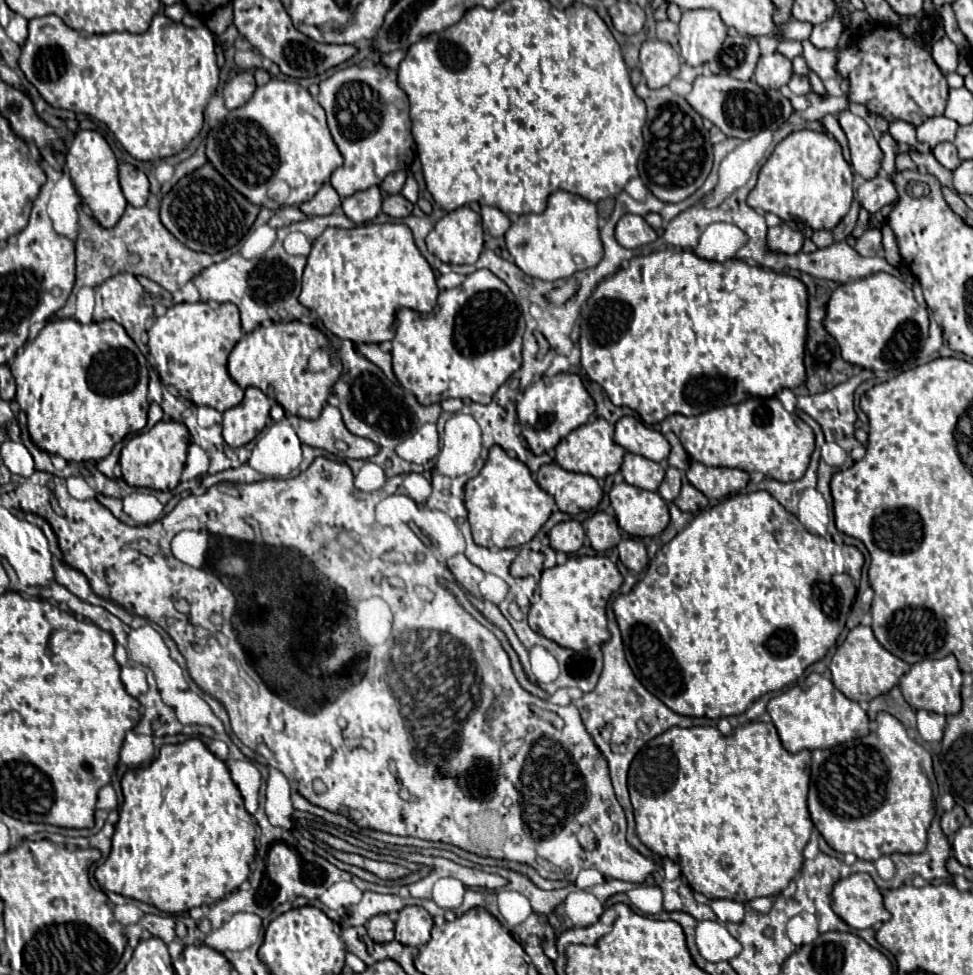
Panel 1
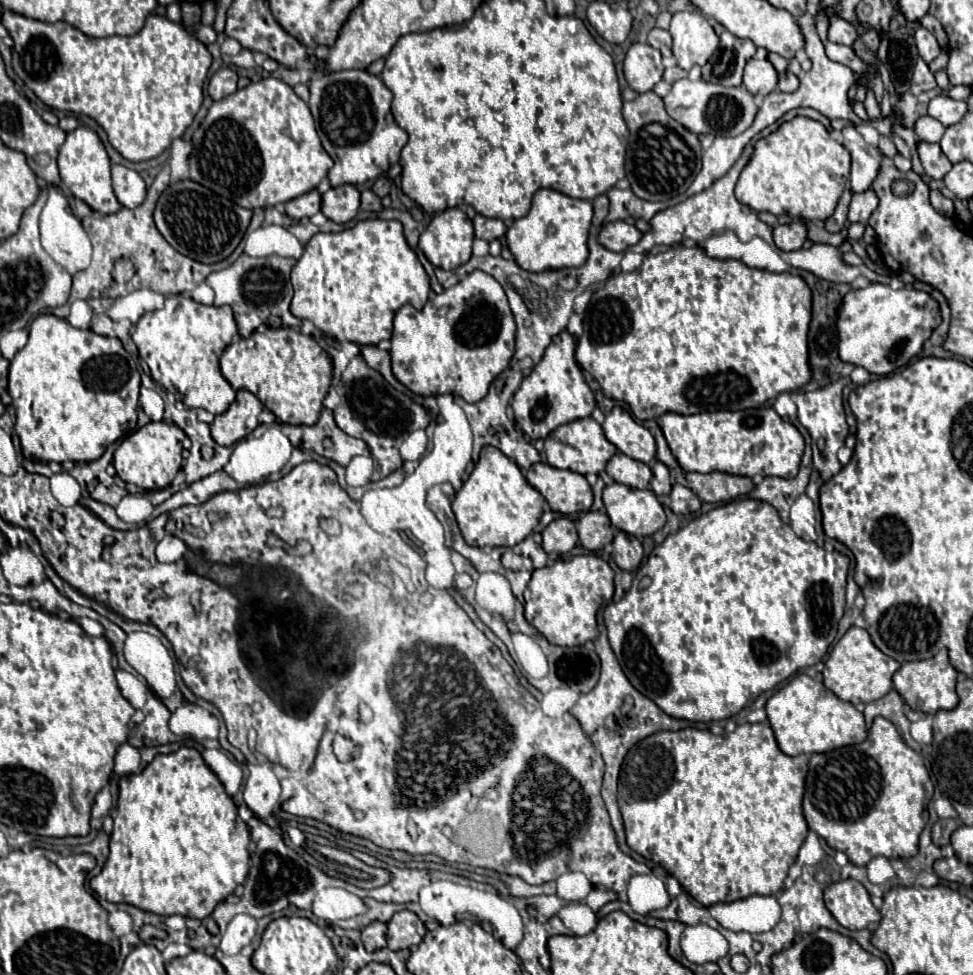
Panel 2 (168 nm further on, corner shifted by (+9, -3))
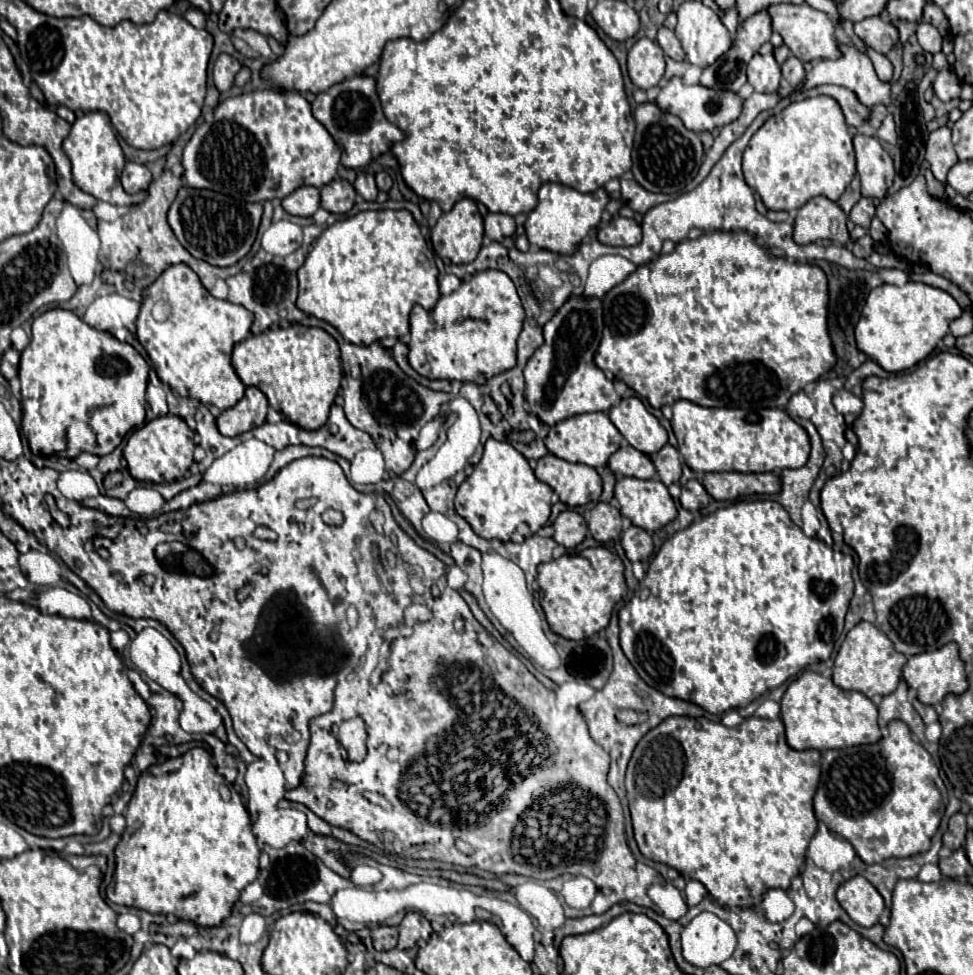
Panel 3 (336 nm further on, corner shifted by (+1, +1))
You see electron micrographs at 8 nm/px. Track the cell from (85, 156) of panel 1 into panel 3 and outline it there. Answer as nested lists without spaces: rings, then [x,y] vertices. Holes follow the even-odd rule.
[[[89,112],[89,114],[83,114],[81,118],[77,118],[69,136],[63,140],[63,150],[69,156],[71,166],[73,166],[73,182],[83,192],[95,196],[97,200],[115,204],[115,206],[131,206],[131,204],[139,204],[139,200],[145,200],[147,192],[127,194],[123,190],[123,186],[119,184],[125,156],[115,138],[109,116],[105,112]]]

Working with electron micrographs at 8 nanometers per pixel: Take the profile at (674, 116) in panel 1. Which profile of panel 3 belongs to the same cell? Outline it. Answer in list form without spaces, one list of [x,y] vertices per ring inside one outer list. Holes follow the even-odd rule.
[[[657,102],[637,104],[637,108],[633,110],[633,118],[637,124],[633,146],[633,168],[631,168],[635,180],[649,192],[661,194],[683,192],[685,186],[697,176],[705,156],[699,134],[687,130],[677,116],[663,112],[657,106]]]

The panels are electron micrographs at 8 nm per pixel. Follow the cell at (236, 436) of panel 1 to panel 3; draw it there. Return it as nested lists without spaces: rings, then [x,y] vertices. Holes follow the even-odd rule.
[[[251,386],[245,390],[245,396],[233,408],[221,412],[221,416],[217,418],[219,432],[231,438],[249,432],[251,428],[257,428],[265,422],[267,408],[269,404],[265,394],[259,388]]]

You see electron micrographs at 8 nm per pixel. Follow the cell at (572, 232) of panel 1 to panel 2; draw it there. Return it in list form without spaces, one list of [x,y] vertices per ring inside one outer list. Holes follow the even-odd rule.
[[[541,188],[533,196],[529,214],[515,220],[507,230],[507,246],[513,252],[517,264],[529,272],[577,268],[587,260],[587,234],[593,218],[593,206],[589,200],[575,200],[557,190]]]

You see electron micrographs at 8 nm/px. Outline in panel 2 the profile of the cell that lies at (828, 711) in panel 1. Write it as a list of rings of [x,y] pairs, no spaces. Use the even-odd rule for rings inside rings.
[[[797,674],[783,688],[779,688],[767,700],[765,710],[775,732],[777,744],[787,756],[811,756],[815,752],[829,752],[835,748],[859,744],[867,738],[863,714],[853,704],[837,698],[831,690],[823,686],[823,682],[807,674]]]

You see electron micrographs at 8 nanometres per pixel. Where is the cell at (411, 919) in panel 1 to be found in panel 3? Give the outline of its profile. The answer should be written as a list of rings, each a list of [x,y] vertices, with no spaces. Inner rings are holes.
[[[407,912],[403,922],[399,924],[399,942],[397,948],[413,948],[419,940],[427,940],[431,936],[431,924],[429,920],[419,912]]]

